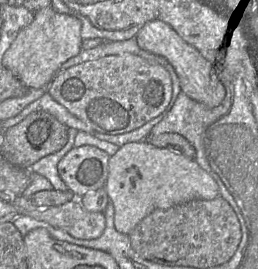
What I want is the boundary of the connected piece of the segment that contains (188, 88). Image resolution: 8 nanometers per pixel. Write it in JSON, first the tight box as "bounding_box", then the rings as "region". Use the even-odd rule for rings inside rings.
{"bounding_box":[137,20,225,108],"region":[[[160,20],[147,22],[137,33],[138,46],[155,55],[164,57],[175,69],[182,92],[191,99],[213,108],[218,106],[225,97],[225,86],[213,66],[192,46],[187,44],[175,30]]]}

